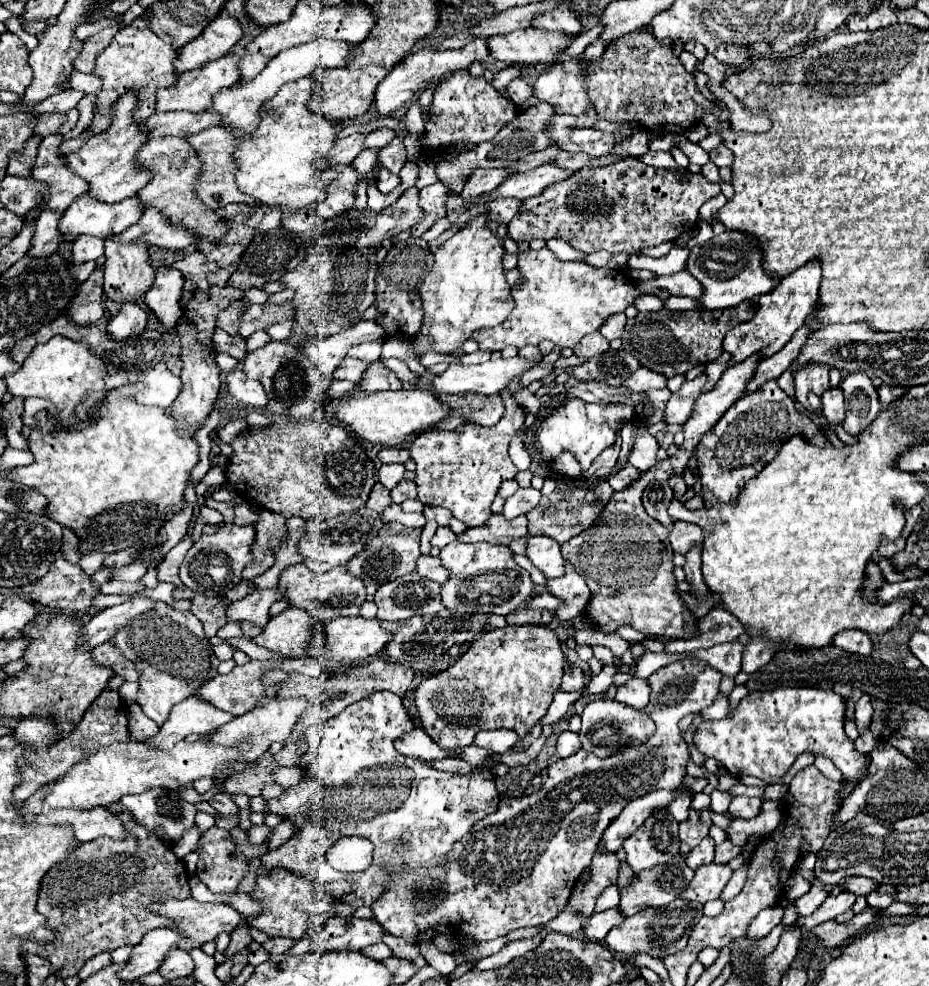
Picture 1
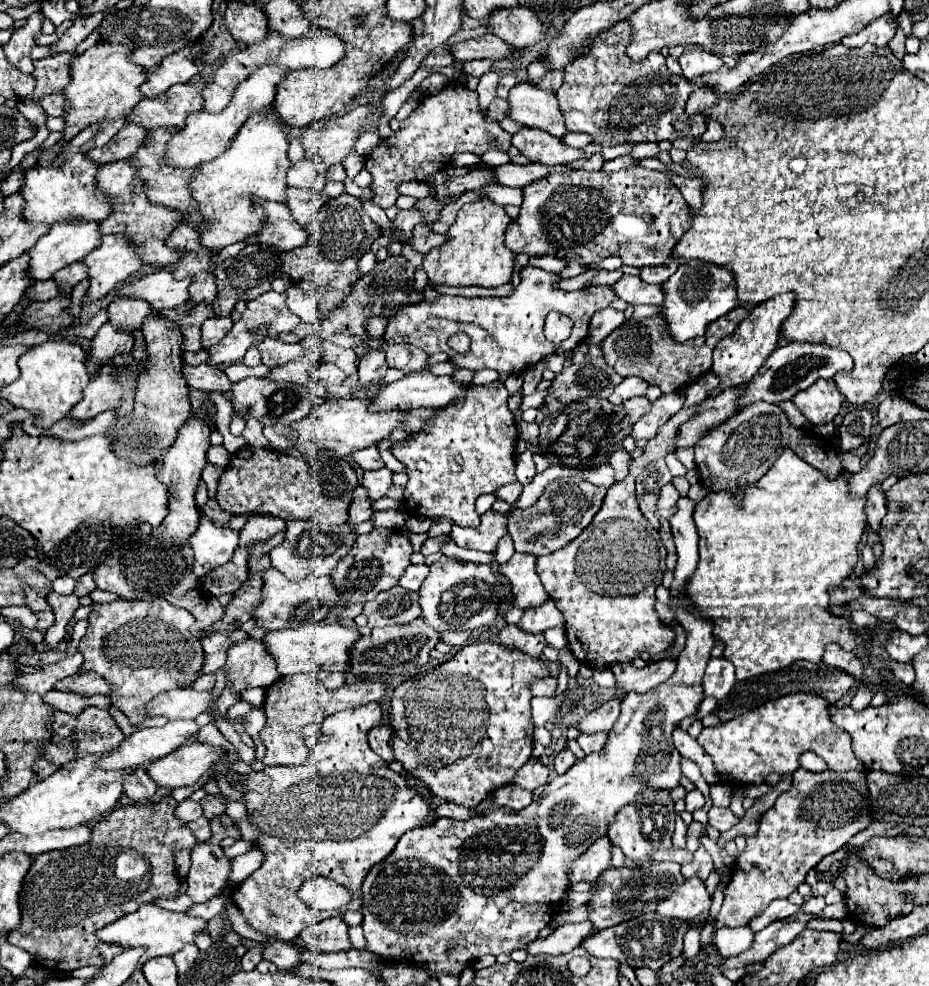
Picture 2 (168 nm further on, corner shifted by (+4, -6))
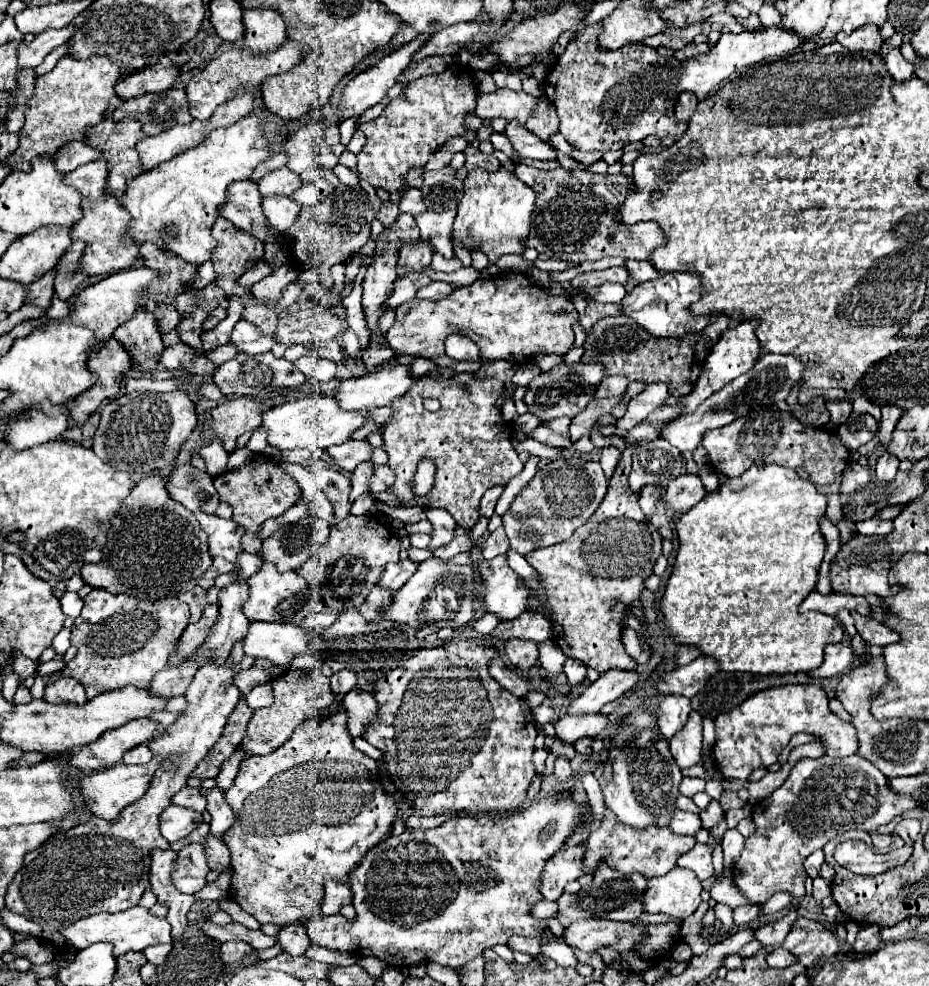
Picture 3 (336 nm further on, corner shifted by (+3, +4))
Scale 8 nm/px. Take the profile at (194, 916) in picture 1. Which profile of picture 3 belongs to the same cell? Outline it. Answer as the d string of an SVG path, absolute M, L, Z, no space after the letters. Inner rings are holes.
M133 906L133 908L129 908L125 912L117 912L117 914L101 912L101 914L93 914L87 918L79 918L75 924L63 928L61 932L75 948L87 948L95 942L111 942L115 956L121 956L129 950L143 952L143 948L147 948L147 946L171 942L171 938L169 938L171 926L169 926L167 918L159 918L159 916L151 914L145 906Z

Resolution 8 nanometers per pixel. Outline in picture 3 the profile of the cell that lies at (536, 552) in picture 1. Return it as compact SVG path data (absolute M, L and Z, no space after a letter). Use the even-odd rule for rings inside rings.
M507 554L483 560L479 564L479 574L485 582L483 602L487 612L495 612L501 620L511 620L527 610L529 588L509 566Z

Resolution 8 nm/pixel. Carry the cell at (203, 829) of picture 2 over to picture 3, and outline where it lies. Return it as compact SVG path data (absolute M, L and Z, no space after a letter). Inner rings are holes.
M175 804L165 808L165 812L161 812L159 816L159 830L161 830L161 836L167 838L167 842L177 842L189 836L201 824L203 824L203 816L199 812L193 812Z

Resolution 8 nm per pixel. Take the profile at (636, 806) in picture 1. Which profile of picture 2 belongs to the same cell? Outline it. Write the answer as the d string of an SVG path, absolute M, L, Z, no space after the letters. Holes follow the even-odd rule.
M604 836L600 842L594 842L584 854L580 854L572 866L568 868L568 886L576 882L590 882L594 884L600 872L610 866L612 858L612 842Z

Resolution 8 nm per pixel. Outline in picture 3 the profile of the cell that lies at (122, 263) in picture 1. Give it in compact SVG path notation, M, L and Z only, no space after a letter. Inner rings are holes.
M141 308L129 322L123 322L113 333L113 337L133 356L133 360L141 366L141 370L151 370L161 352L163 352L163 342L159 336L159 330L155 326L153 312L147 308Z

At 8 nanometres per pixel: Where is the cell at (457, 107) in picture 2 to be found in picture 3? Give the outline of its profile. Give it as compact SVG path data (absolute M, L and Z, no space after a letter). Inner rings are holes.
M451 66L441 74L423 76L413 80L403 98L391 100L383 114L367 124L361 124L367 142L357 154L357 172L375 188L383 188L389 194L399 192L405 174L411 170L425 170L429 162L427 156L443 146L451 138L463 138L467 142L475 140L475 130L465 128L465 116L475 108L475 80L469 68Z

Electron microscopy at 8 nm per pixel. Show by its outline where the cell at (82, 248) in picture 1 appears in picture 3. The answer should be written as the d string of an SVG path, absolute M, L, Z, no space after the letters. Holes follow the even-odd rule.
M57 270L55 272L47 272L43 274L39 280L35 280L33 284L29 284L29 292L27 292L27 302L41 306L41 308L49 308L51 306L51 296L53 296L53 282L55 282Z

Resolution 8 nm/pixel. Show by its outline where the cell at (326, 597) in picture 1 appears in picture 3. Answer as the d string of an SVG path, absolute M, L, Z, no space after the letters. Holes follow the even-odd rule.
M263 562L259 572L253 574L249 580L249 600L243 604L243 614L253 620L263 622L291 622L291 618L301 612L309 604L309 582L299 576L295 570L277 572L275 564Z

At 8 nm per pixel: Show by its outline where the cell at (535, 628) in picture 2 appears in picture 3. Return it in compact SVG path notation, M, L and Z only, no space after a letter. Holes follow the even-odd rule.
M525 612L517 620L503 620L499 626L493 630L493 636L501 640L509 638L525 638L525 640L535 640L537 644L551 640L551 620L549 616L541 612Z

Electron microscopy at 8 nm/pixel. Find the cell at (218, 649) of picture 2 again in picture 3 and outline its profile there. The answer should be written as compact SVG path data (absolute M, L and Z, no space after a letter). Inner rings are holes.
M185 658L177 666L167 666L167 668L163 668L161 672L157 672L153 676L149 690L153 694L163 694L163 696L185 694L185 690L191 684L199 666L201 664L193 662L193 658Z

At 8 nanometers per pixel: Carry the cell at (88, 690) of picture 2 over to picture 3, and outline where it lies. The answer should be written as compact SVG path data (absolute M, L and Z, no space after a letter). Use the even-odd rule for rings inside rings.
M61 676L45 686L45 700L53 702L53 704L63 704L63 702L83 704L87 700L87 696L85 696L85 688L79 680Z

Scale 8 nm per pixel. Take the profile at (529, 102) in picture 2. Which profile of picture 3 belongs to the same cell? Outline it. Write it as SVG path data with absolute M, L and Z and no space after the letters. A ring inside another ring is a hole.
M497 88L493 94L479 94L475 112L481 118L505 118L505 120L517 120L519 124L525 124L531 118L539 100L541 98L535 98L525 92Z

